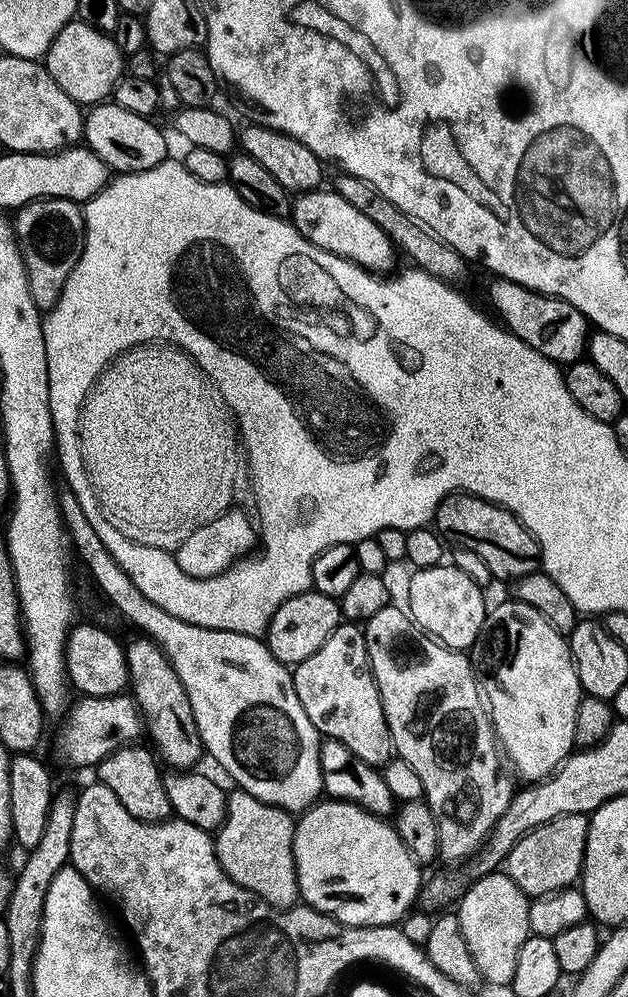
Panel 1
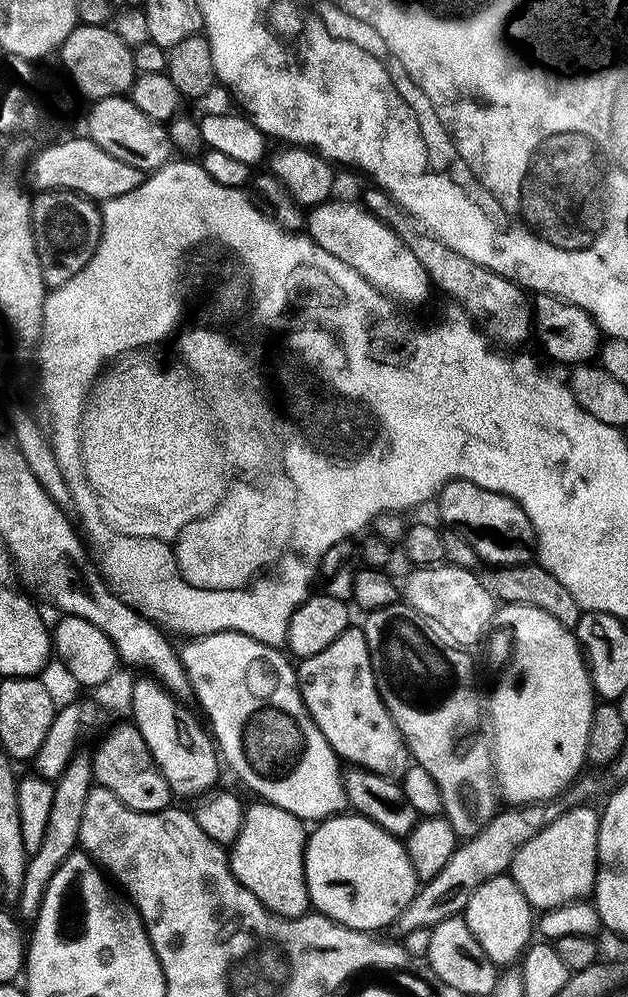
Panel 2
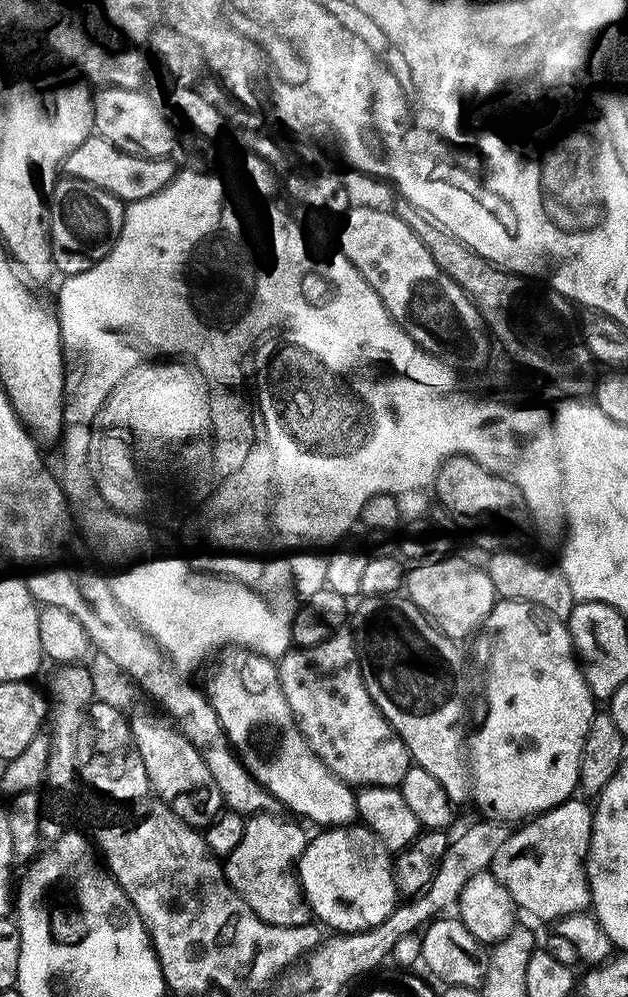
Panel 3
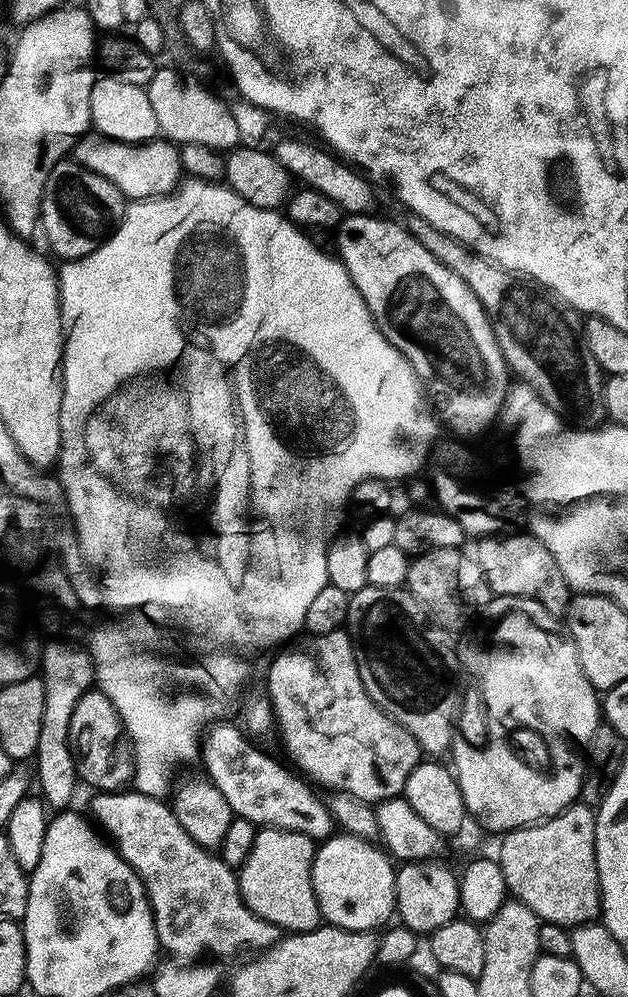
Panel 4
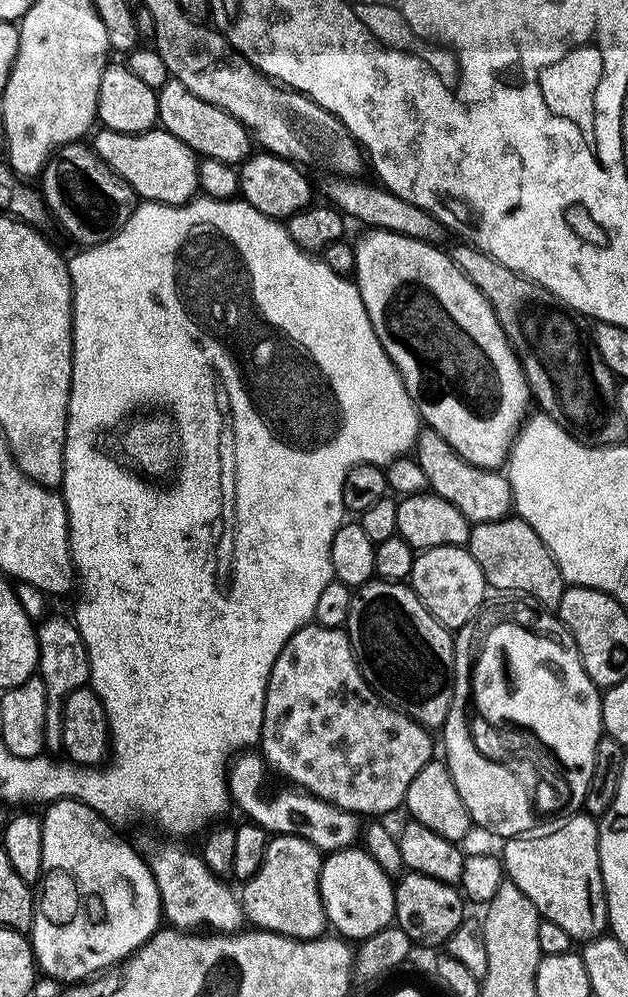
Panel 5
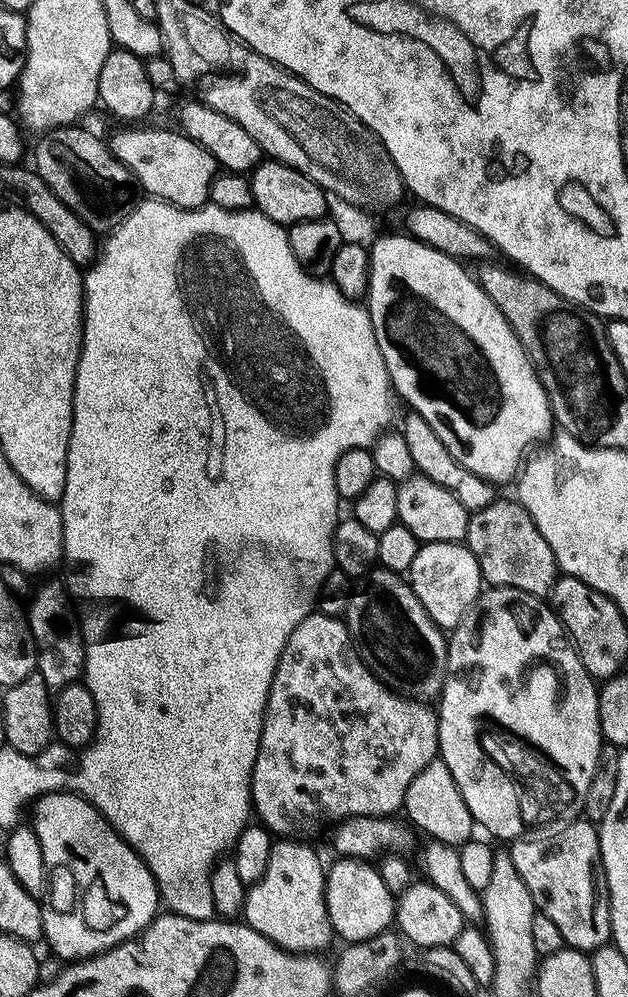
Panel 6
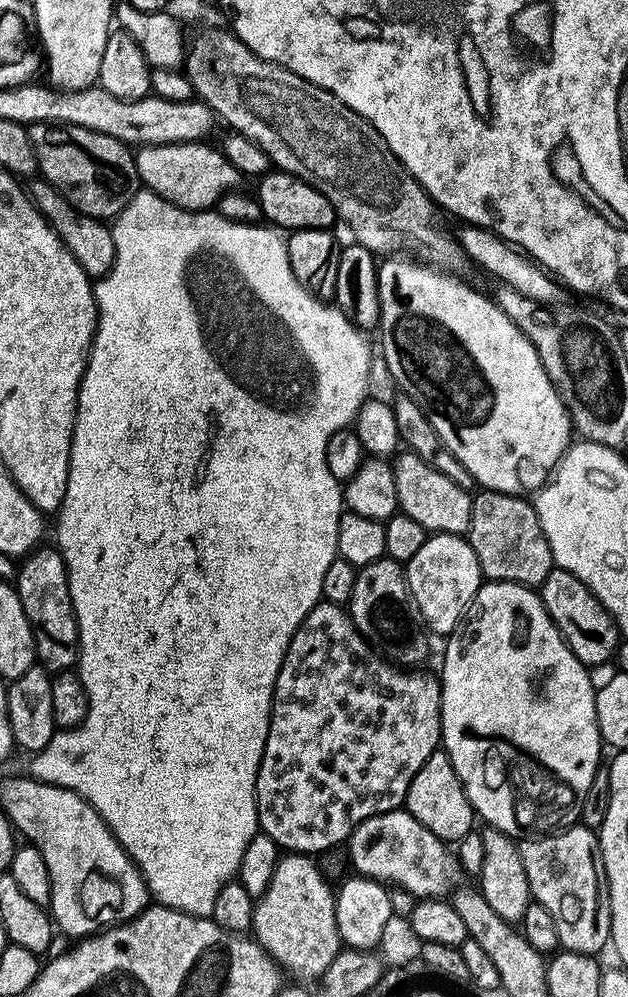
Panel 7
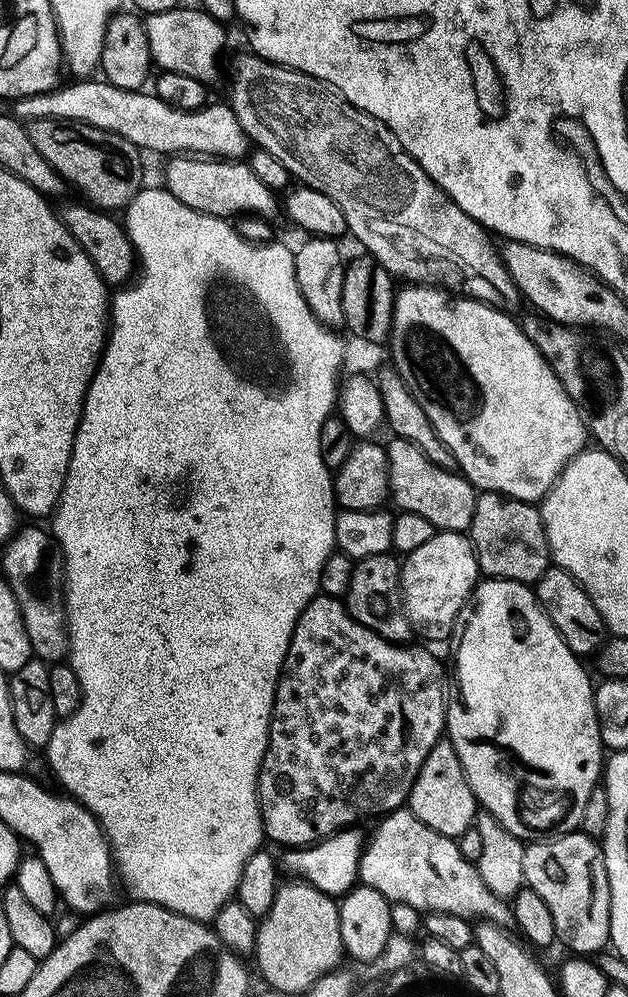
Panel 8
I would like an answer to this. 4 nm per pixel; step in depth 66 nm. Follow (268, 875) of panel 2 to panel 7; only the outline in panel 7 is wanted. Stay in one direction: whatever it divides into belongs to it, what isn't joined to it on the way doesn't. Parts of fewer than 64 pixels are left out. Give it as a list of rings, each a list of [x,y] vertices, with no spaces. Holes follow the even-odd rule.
[[[284,854],[276,863],[270,886],[255,901],[252,927],[256,943],[272,955],[285,973],[300,980],[323,976],[342,950],[336,921],[336,892],[308,854]]]

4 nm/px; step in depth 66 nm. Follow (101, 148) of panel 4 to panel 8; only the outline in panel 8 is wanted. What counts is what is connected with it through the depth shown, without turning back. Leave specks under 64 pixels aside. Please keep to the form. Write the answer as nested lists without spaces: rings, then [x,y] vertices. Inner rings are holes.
[[[173,155],[164,168],[163,187],[178,202],[198,210],[202,214],[236,218],[241,214],[272,218],[278,212],[278,196],[254,174],[251,163],[239,159],[197,158],[195,155]]]

